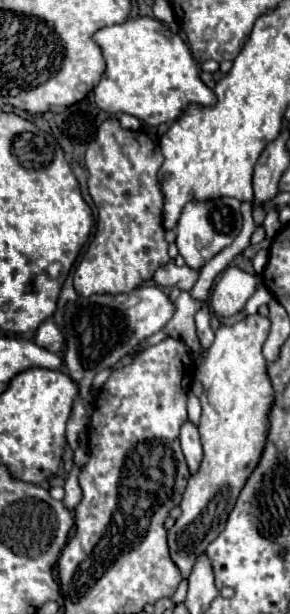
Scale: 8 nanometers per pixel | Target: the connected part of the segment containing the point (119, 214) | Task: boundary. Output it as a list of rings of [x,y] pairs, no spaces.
[[[116,118],[106,120],[98,128],[96,142],[90,142],[86,152],[86,168],[90,172],[88,188],[90,196],[98,208],[98,226],[94,234],[94,242],[90,242],[86,256],[76,266],[74,272],[74,290],[80,296],[92,294],[122,294],[130,292],[132,288],[140,286],[146,280],[152,280],[154,270],[164,262],[170,262],[168,256],[168,242],[164,240],[164,226],[162,226],[162,204],[164,196],[158,186],[158,170],[162,166],[162,152],[144,132],[124,130]]]

